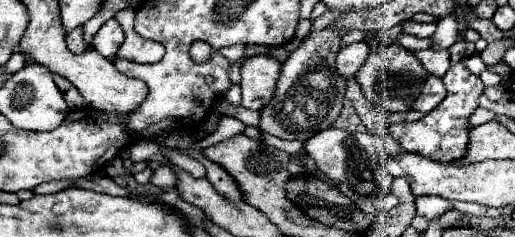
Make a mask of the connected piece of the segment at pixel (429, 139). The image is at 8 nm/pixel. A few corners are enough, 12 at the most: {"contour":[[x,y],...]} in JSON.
{"contour":[[463,61],[447,97],[415,123],[393,125],[403,151],[447,163],[467,155],[469,117],[485,85]]}

